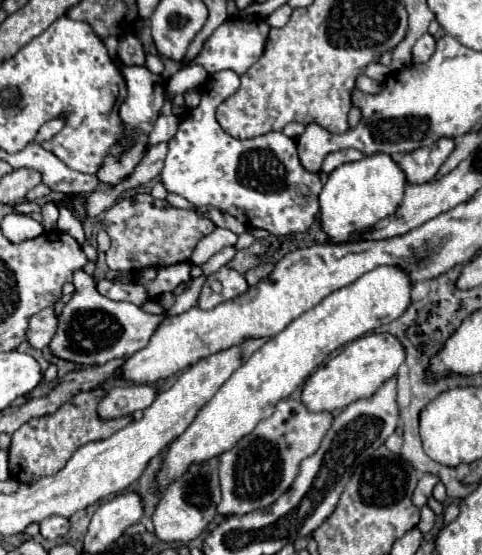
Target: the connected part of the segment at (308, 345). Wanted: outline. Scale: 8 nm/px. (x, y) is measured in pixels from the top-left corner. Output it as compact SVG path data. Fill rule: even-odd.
M378 266L298 316L280 334L256 350L250 360L244 362L224 382L216 396L198 412L196 420L186 428L186 432L168 446L164 466L158 474L158 486L164 488L176 480L176 476L180 476L188 464L198 464L200 460L210 460L212 456L220 456L222 452L230 450L236 440L244 438L260 420L268 418L274 404L288 398L330 352L402 316L410 304L410 290L412 280L404 268Z

